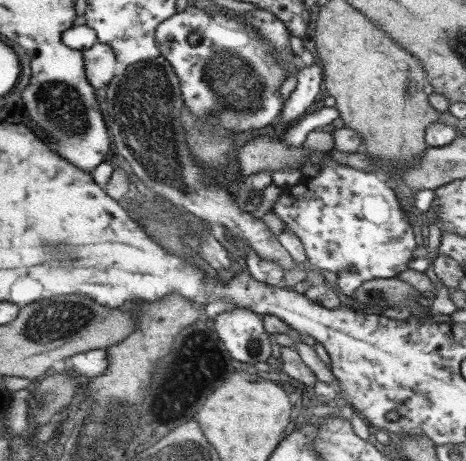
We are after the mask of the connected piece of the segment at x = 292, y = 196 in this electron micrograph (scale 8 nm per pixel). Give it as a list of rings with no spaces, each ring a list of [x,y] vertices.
[[[329,158],[322,161],[313,175],[302,174],[293,185],[278,188],[277,199],[271,203],[268,211],[272,211],[281,220],[284,229],[299,239],[311,265],[337,274],[336,283],[340,293],[350,296],[360,283],[395,278],[406,269],[406,263],[413,259],[412,251],[416,247],[417,237],[405,218],[394,191],[375,173],[358,170]]]

